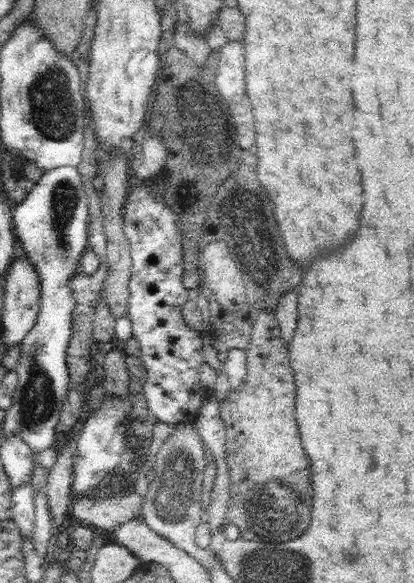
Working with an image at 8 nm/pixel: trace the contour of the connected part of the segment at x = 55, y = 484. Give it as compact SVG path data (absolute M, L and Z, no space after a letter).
M66 442L59 449L56 462L49 469L49 478L45 487L47 506L53 516L52 527L54 530L66 533L70 521L72 475L73 475L73 451L69 448L70 442Z

